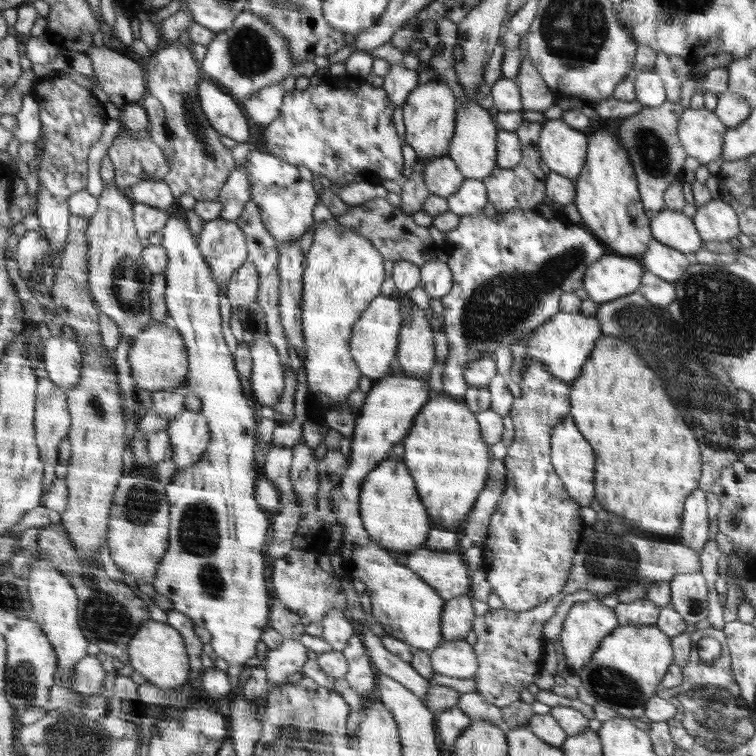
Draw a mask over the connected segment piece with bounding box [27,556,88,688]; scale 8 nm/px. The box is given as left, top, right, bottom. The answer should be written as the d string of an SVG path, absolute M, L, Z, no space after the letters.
M48 556L46 559L40 559L38 563L32 565L31 576L27 580L29 592L32 596L34 604L34 618L42 625L42 630L48 633L50 641L58 651L58 659L60 659L59 675L57 683L72 688L72 677L74 671L83 659L88 655L86 650L88 642L80 630L80 614L79 614L79 595L74 584L67 578Z

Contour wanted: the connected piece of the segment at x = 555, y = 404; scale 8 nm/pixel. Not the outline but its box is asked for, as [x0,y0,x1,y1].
[481,360,586,612]

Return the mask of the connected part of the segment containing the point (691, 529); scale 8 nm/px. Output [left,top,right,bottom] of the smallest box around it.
[681,488,709,553]

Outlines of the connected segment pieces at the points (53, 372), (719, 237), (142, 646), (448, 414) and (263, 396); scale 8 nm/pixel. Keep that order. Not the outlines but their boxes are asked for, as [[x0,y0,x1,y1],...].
[[43,334,83,394],[692,198,740,243],[128,619,191,689],[402,394,490,531],[249,337,284,406]]

